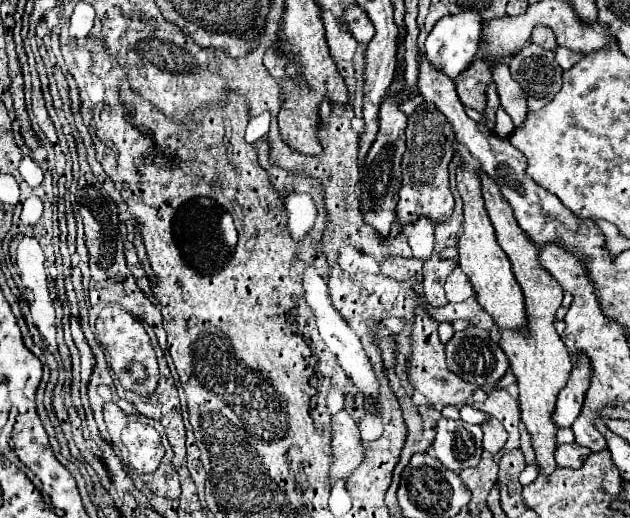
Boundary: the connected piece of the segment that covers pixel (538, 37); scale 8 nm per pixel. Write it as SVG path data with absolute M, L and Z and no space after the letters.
M536 26L536 30L532 30L532 36L530 36L532 42L544 46L546 50L556 50L558 48L558 42L556 42L556 36L552 34L552 30L548 30L546 26Z

